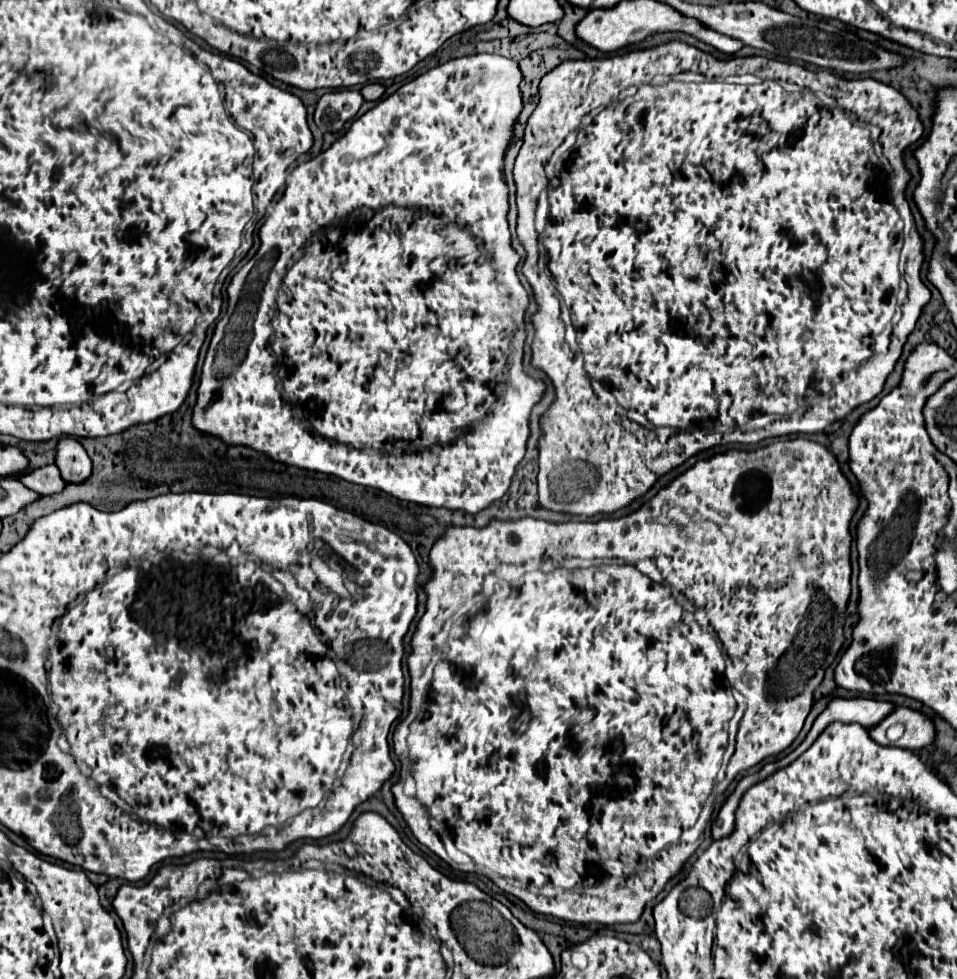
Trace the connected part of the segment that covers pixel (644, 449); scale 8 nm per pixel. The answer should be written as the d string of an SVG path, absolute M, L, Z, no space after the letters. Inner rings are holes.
M671 40L671 42L665 42L665 44L659 44L659 46L653 46L653 48L643 48L643 50L633 50L633 52L627 52L627 54L615 54L615 56L607 56L607 58L583 58L583 60L565 60L565 62L561 62L561 64L559 64L559 66L557 66L557 68L553 68L553 70L551 70L551 72L547 72L547 74L545 74L545 76L543 76L543 78L541 78L541 82L539 82L539 102L537 102L537 106L535 106L535 110L533 110L533 114L531 114L531 116L529 116L529 122L527 122L527 128L525 128L525 142L523 142L523 146L521 146L521 150L519 150L519 156L517 156L517 160L515 160L515 166L513 166L513 178L515 178L515 186L517 186L517 208L519 208L519 216L517 216L517 238L519 238L519 240L521 240L521 244L523 244L523 248L525 248L525 252L526 252L526 259L525 259L525 264L523 264L523 274L525 274L525 278L527 278L527 280L528 280L528 282L529 282L529 284L530 284L530 285L531 285L531 286L533 286L533 292L534 292L534 297L535 297L535 300L536 300L536 302L537 302L537 306L538 306L538 310L537 310L537 314L535 314L535 316L533 316L533 318L531 318L531 320L533 320L533 326L535 326L535 336L534 336L534 341L533 341L533 343L532 343L532 360L531 360L531 365L532 365L532 366L533 366L533 367L534 367L534 368L538 368L538 369L541 369L541 370L543 370L543 372L545 372L545 374L547 374L547 376L549 376L549 380L551 380L551 382L553 382L553 388L555 388L555 400L553 400L553 404L551 404L551 406L549 406L549 408L547 408L547 412L545 412L545 414L543 414L543 416L541 416L541 436L539 436L539 442L537 442L537 446L539 446L539 476L537 476L537 480L539 480L539 504L541 504L541 506L543 506L543 508L549 508L549 510L555 510L555 512L569 512L569 514L579 514L579 516L593 516L593 514L599 514L599 512L603 512L603 514L611 514L611 512L615 512L615 510L619 510L619 508L623 508L623 506L627 506L627 504L631 504L631 502L633 502L633 500L635 500L635 498L639 498L639 496L641 496L641 494L645 494L645 492L647 492L647 490L649 490L649 488L651 488L651 486L653 486L653 484L655 484L655 480L657 480L657 478L659 478L659 476L663 476L663 474L667 474L667 472L669 472L669 470L671 470L671 468L675 468L675 466L679 466L679 464L681 464L681 462L685 462L685 460L687 460L687 458L689 458L689 456L693 456L693 454L697 454L697 452L699 452L699 450L707 450L707 448L711 448L711 446L717 446L717 444L751 444L751 440L753 440L753 442L757 442L757 440L763 440L763 438L765 438L765 436L767 436L767 438L775 438L775 436L783 436L783 434L815 434L815 432L821 432L821 430L825 430L825 428L827 428L827 426L829 426L829 424L833 424L833 422L835 422L835 420L841 420L841 418L845 418L845 416L847 416L847 414L849 414L849 412L851 412L851 410L855 410L855 408L857 408L857 406L861 406L861 404L865 404L865 402L869 402L869 400L873 400L873 398L875 398L875 396L877 396L877 394L879 394L879 392L881 392L881 390L883 390L883 384L885 384L885 380L887 380L887 376L889 376L889 372L891 372L891 370L893 370L893 366L895 366L895 362L897 362L897 358L899 358L899 354L901 354L901 346L903 346L903 344L905 344L905 340L907 340L907 336L909 336L909 332L911 332L911 330L913 330L913 328L915 328L915 322L917 322L917 318L919 318L919 314L921 314L921 310L923 310L923 306L925 306L925 304L927 304L927 302L929 302L929 300L931 300L931 290L929 290L929 288L927 288L927 286L925 286L925 284L923 284L923 280L921 280L921 272L920 272L920 270L921 270L921 266L923 266L923 260L925 260L925 254L923 254L923 238L921 238L921 236L919 236L919 232L917 232L917 226L915 226L915 218L913 218L913 214L911 214L911 208L909 208L909 204L907 204L907 198L905 198L905 186L895 186L895 184L891 184L891 198L893 198L893 204L895 204L895 206L897 206L897 208L895 208L895 206L893 206L893 204L891 204L891 202L889 202L889 200L887 200L887 194L885 194L885 186L883 186L883 182L885 182L885 174L883 174L883 168L881 168L881 160L879 160L879 156L877 156L877 154L875 154L875 150L873 150L873 142L871 142L871 132L869 132L869 128L865 128L865 126L857 126L857 124L853 124L853 122L851 122L851 118L849 118L849 114L847 114L847 112L843 112L843 110L841 110L841 108L839 108L839 106L831 106L831 104L825 104L825 102L821 102L821 100L819 100L819 98L817 98L817 94L815 94L815 92L813 92L813 94L811 94L811 92L809 92L809 94L803 94L803 92L787 92L787 90L783 90L783 88L781 88L781 86L779 86L779 84L777 84L777 82L775 82L775 80L774 80L774 79L775 79L775 80L776 80L776 81L777 81L777 80L783 80L783 82L784 82L784 81L787 81L787 82L789 82L789 83L795 83L795 84L799 84L799 87L801 87L801 88L806 88L806 89L808 89L808 88L809 88L809 89L810 89L810 90L815 90L815 92L817 92L817 90L821 90L821 92L825 92L825 94L829 94L829 96L833 96L833 98L835 98L835 100L837 100L837 102L839 102L839 106L841 106L841 108L843 108L843 110L849 110L849 112L855 112L855 114L857 114L857 116L859 116L859 118L863 118L863 120L865 120L865 122L867 122L867 124L875 124L875 126L879 126L879 128L881 128L881 130L883 130L883 132L881 132L881 144L883 144L883 156L885 156L885 158L887 158L887 162L889 162L889 164L891 164L891 168L893 168L893 170L895 170L895 174L897 174L897 176L899 176L899 180L901 180L901 182L905 182L905 184L907 184L907 182L909 182L909 172L907 172L907 168L905 168L905 160L903 160L903 154L905 154L905 150L907 150L907 148L909 148L909 146L911 146L911 144L915 144L915 142L917 142L917 140L919 140L919 138L921 138L921 136L923 136L923 132L925 132L925 128L923 128L923 124L921 124L921 120L919 120L919 114L917 114L917 110L915 110L915 108L913 108L913 106L911 106L911 102L909 102L909 100L907 100L907 98L905 98L905 96L903 96L903 94L901 94L901 92L899 92L899 90L895 90L895 88L891 88L891 86L887 86L887 84L883 84L883 82L877 82L877 80L873 80L873 78L851 78L851 80L847 80L847 78L839 78L839 76L835 76L835 74L831 74L831 72L827 72L827 70L819 70L819 72L815 72L815 74L813 74L813 72L809 72L809 70L805 70L805 68L801 68L801 66L797 66L797 64L787 64L787 62L777 62L777 60L769 60L769 58L765 58L765 56L747 56L747 58L729 58L729 60L719 60L719 58L715 58L715 56L711 56L711 54L709 54L709 52L703 52L703 50L699 50L699 48L695 48L695 46L689 46L689 44L685 44L685 42L681 42L681 40ZM599 106L605 106L605 108L603 108L603 110L601 110L601 112L599 112L599 114L597 114L597 116L595 116L595 118L593 118L593 122L591 122L591 124L589 124L589 126L587 126L587 128L583 128L583 130L581 130L581 132L579 132L579 134L577 134L577 130L574 130L574 131L572 131L572 132L571 132L571 130L573 130L573 128L577 128L577 126L579 126L579 122L581 122L581 118L583 118L583 116L585 116L585 114L587 114L587 112L589 112L589 110L593 110L593 108L599 108ZM565 142L569 142L569 144L568 144L568 148L569 148L569 149L571 149L571 148L572 148L572 147L573 147L573 146L574 146L574 144L575 144L575 150L572 150L572 152L571 152L571 154L570 154L570 153L569 153L569 155L568 155L568 157L567 157L567 159L566 159L566 160L565 160L565 161L563 161L563 162L560 162L560 160L561 160L561 157L562 157L562 155L561 155L561 154L560 154L560 153L558 153L558 149L557 149L557 148L559 148L559 146L560 146L560 147L561 147L561 146L562 146L562 145L564 145L564 143L565 143ZM875 184L879 184L879 190L875 190L875 188L873 188L873 186L875 186ZM711 194L719 194L719 198L715 198L715 202L707 202L707 198L711 198ZM899 206L905 206L905 208L909 208L909 210L903 210L903 212L901 212L901 210L899 210ZM897 299L898 299L898 301L899 301L899 300L902 300L902 305L901 305L901 309L902 309L902 314L901 314L901 311L900 311L900 310L898 310L898 307L897 307ZM885 326L887 326L887 330L891 330L891 334L887 334L887 338L883 338L883 340L877 340L877 344L873 344L873 342L875 342L875 336L877 336L877 334L879 334L879 332L881 332L881 330L883 330L883 328L885 328Z

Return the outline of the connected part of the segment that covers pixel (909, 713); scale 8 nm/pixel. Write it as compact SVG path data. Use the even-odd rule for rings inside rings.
M897 706L879 726L871 728L869 734L877 744L905 748L905 750L923 750L935 742L935 726L933 726L931 718L919 710L911 710L911 708L903 708L903 706ZM897 722L905 724L905 734L897 742L889 742L885 732L889 726L893 726Z

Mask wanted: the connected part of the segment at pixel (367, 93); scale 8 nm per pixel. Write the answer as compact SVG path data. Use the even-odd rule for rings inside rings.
M377 82L375 84L367 84L367 86L361 88L361 94L363 94L365 100L379 100L383 96L383 92L385 92L385 86L377 84Z

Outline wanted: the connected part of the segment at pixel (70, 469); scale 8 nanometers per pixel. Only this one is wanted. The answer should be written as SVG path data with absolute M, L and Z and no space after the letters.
M61 438L57 444L57 468L69 484L85 482L91 476L91 458L75 438Z

